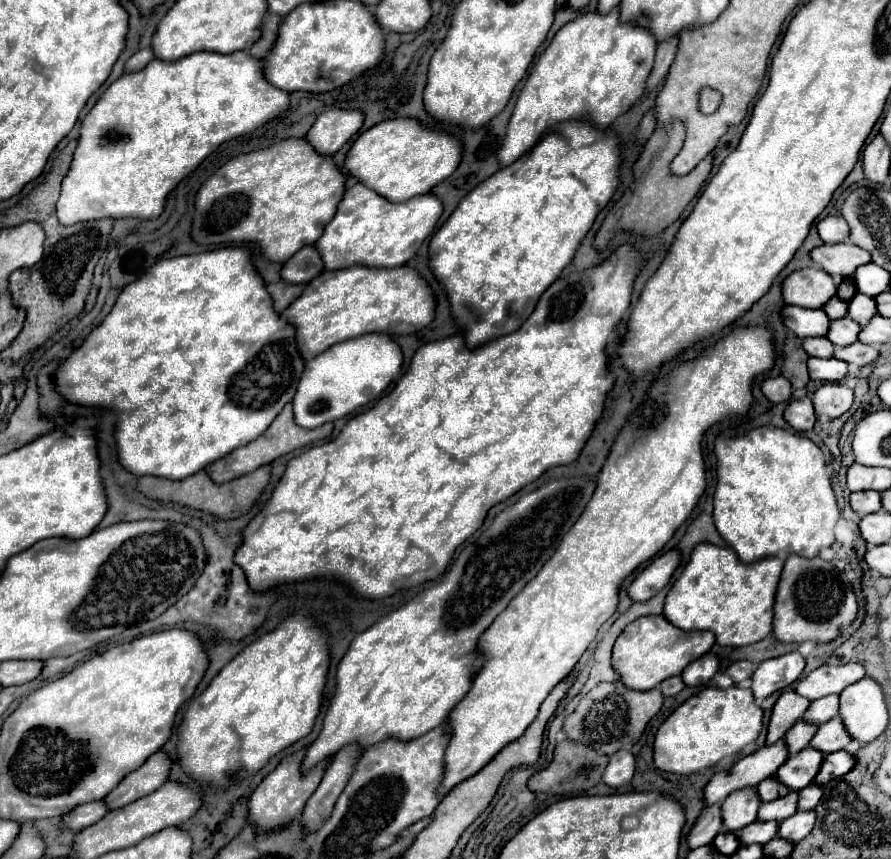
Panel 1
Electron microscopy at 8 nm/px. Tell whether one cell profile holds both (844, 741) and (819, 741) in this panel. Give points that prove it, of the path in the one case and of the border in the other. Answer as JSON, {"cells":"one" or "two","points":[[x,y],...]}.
{"cells":"one","points":[[823,743]]}

